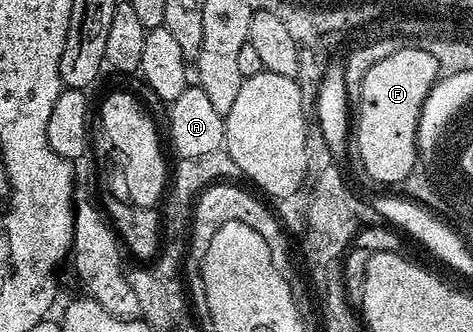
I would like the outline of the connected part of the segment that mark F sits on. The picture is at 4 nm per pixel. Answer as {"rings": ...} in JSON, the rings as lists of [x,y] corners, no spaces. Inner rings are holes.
{"rings":[[[404,48],[377,62],[366,74],[360,91],[360,107],[354,116],[354,152],[360,155],[360,164],[370,179],[400,186],[414,168],[411,128],[416,125],[416,108],[420,108],[420,100],[424,100],[424,92],[428,92],[428,84],[432,84],[432,72],[436,72],[432,56],[424,56],[422,49]]]}

